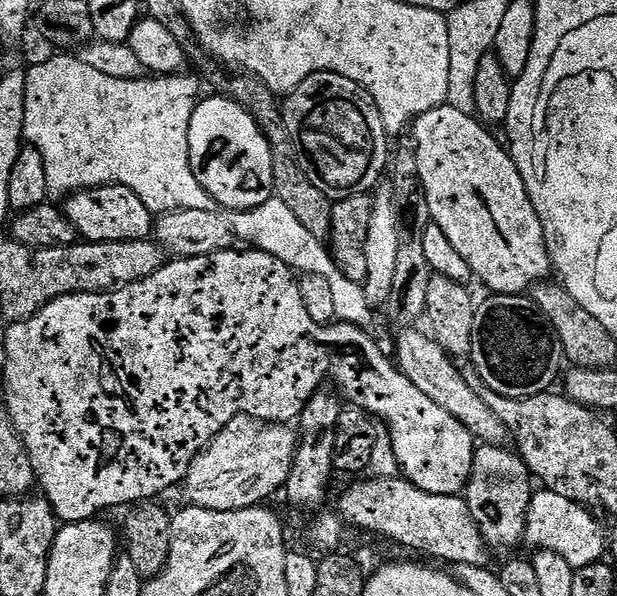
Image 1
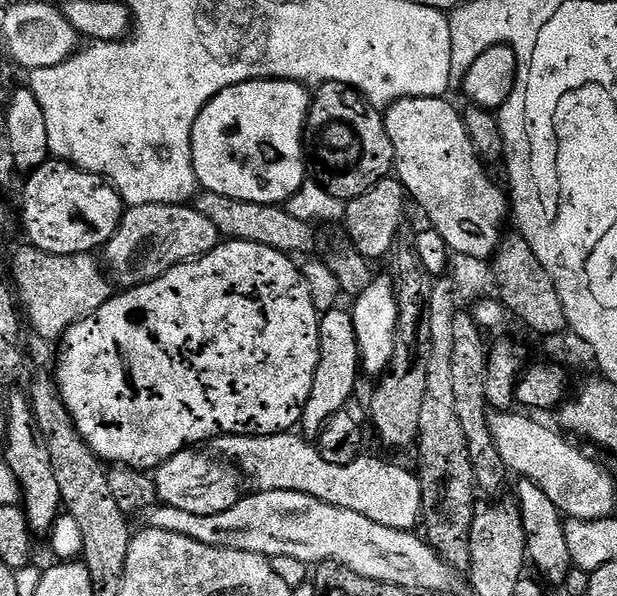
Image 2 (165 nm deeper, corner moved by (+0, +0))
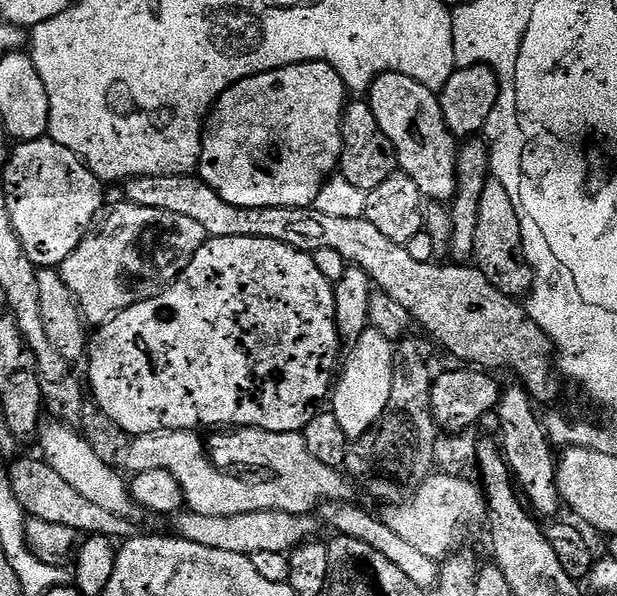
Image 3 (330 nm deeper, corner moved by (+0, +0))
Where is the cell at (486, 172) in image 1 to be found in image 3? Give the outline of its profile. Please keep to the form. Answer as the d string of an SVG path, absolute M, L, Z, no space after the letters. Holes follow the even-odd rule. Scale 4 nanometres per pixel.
M387 72L373 82L366 93L366 103L374 110L382 134L396 151L399 171L414 178L414 186L429 201L451 201L456 195L457 137L452 135L443 120L440 98L422 82L406 78L406 74Z

